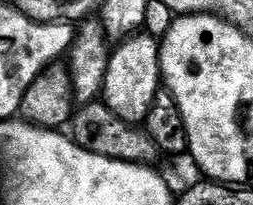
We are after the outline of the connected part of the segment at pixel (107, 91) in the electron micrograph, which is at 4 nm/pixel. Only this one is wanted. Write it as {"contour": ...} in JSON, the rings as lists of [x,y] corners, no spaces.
{"contour":[[[138,34],[123,41],[111,53],[104,77],[102,100],[116,117],[136,128],[147,123],[161,82],[159,43],[157,39],[155,41]]]}

